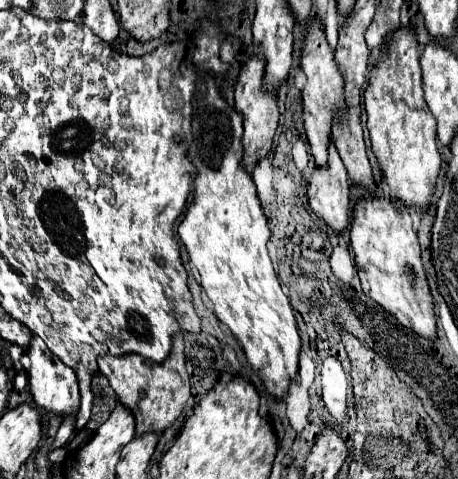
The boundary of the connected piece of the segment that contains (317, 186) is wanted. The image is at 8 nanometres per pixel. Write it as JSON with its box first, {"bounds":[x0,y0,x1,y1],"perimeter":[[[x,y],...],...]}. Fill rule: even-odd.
{"bounds":[308,143,350,233],"perimeter":[[[330,143],[328,149],[328,165],[312,173],[308,185],[308,203],[332,231],[342,233],[348,227],[350,183],[334,143]]]}

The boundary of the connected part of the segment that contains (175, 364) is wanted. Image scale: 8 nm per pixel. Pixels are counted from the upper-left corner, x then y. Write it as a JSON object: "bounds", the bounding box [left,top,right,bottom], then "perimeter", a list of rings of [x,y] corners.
{"bounds":[98,333,190,435],"perimeter":[[[182,333],[174,335],[170,357],[164,359],[164,363],[152,363],[136,353],[128,353],[122,357],[100,355],[98,369],[102,375],[108,377],[120,403],[132,407],[130,411],[136,417],[136,435],[142,435],[146,431],[164,431],[174,423],[174,419],[182,413],[186,401],[190,399],[190,381],[184,365]]]}

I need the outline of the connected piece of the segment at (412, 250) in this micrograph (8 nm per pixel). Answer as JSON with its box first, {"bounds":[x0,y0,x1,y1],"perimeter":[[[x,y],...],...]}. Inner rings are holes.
{"bounds":[350,199,438,341],"perimeter":[[[362,199],[356,203],[352,213],[350,241],[364,293],[386,313],[390,313],[402,327],[412,329],[428,341],[436,341],[438,329],[434,301],[410,215],[400,211],[400,207],[390,199]]]}

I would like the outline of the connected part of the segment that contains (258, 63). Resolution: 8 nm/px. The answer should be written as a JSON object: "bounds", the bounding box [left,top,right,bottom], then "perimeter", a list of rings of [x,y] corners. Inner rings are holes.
{"bounds":[234,57,278,173],"perimeter":[[[250,57],[244,65],[244,69],[240,71],[238,83],[234,87],[234,101],[236,101],[236,111],[240,115],[244,115],[244,157],[242,157],[242,165],[248,173],[254,171],[254,167],[258,165],[260,159],[266,159],[270,149],[272,149],[272,139],[276,133],[276,125],[278,125],[278,105],[276,105],[276,97],[274,95],[266,95],[262,93],[262,75],[264,75],[264,57]]]}

